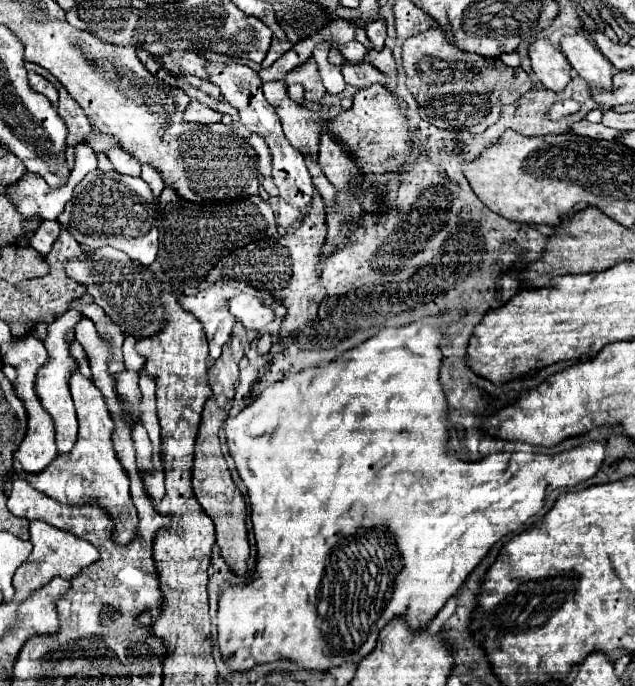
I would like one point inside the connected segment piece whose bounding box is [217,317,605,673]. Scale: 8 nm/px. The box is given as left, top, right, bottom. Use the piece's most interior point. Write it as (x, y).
(360, 443)

